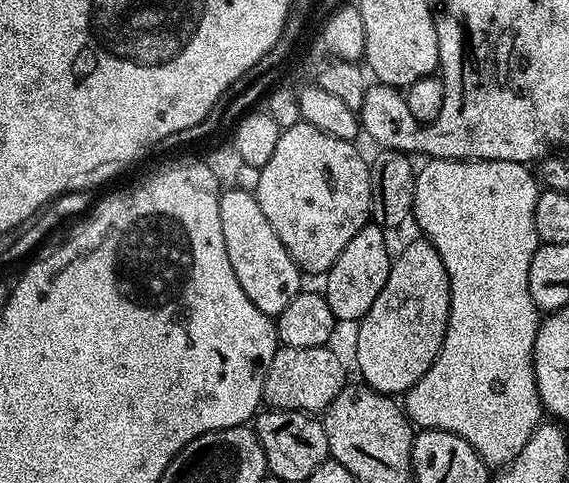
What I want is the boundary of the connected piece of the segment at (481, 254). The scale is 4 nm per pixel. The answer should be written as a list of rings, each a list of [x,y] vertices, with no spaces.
[[[432,159],[424,164],[428,165],[419,166],[416,174],[412,217],[414,222],[416,221],[417,227],[424,232],[421,234],[438,251],[438,255],[446,267],[446,275],[450,279],[450,311],[440,353],[436,356],[436,361],[430,367],[430,371],[426,371],[426,375],[422,375],[422,379],[418,379],[418,383],[414,383],[414,387],[410,387],[408,392],[403,394],[402,408],[408,414],[408,420],[412,422],[413,426],[420,429],[450,431],[454,435],[466,439],[466,443],[470,443],[470,447],[474,447],[474,451],[478,451],[478,455],[485,465],[503,467],[516,458],[518,451],[522,451],[522,447],[526,447],[526,439],[530,439],[532,432],[542,424],[542,406],[532,366],[534,339],[538,335],[542,313],[537,309],[534,299],[530,299],[530,287],[528,286],[530,259],[534,259],[534,251],[542,244],[538,231],[534,227],[534,203],[542,189],[533,170],[531,173],[528,170],[531,168],[519,161],[437,161]]]

